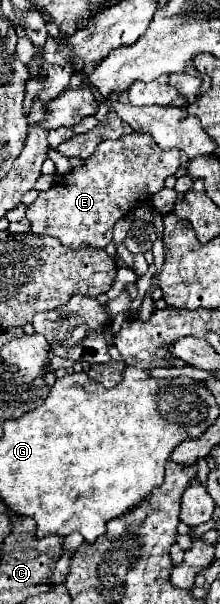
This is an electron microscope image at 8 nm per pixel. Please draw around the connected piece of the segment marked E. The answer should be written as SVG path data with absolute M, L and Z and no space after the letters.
M132 132L128 136L122 136L120 140L104 140L98 144L94 154L86 160L82 168L73 169L70 174L63 177L60 183L54 184L50 190L40 192L36 202L32 202L26 208L26 218L32 224L34 234L48 234L56 236L64 246L80 248L82 244L90 244L96 248L106 248L112 240L112 228L114 224L124 218L138 202L150 200L154 192L164 188L164 178L176 174L180 168L180 150L160 148L150 134L144 132Z

